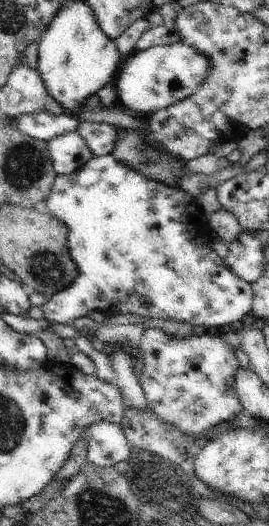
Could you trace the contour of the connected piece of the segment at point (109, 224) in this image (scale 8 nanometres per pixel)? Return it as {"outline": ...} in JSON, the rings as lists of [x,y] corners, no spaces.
{"outline":[[[111,154],[99,155],[93,156],[75,173],[56,175],[45,205],[53,217],[67,225],[67,247],[77,267],[75,281],[40,307],[50,323],[72,325],[75,319],[100,311],[108,317],[131,314],[183,321],[221,331],[232,328],[251,311],[251,284],[241,281],[231,269],[227,269],[224,258],[209,247],[212,236],[208,216],[203,214],[196,199],[180,186],[167,187],[160,180],[149,179],[143,173],[125,167]]]}

